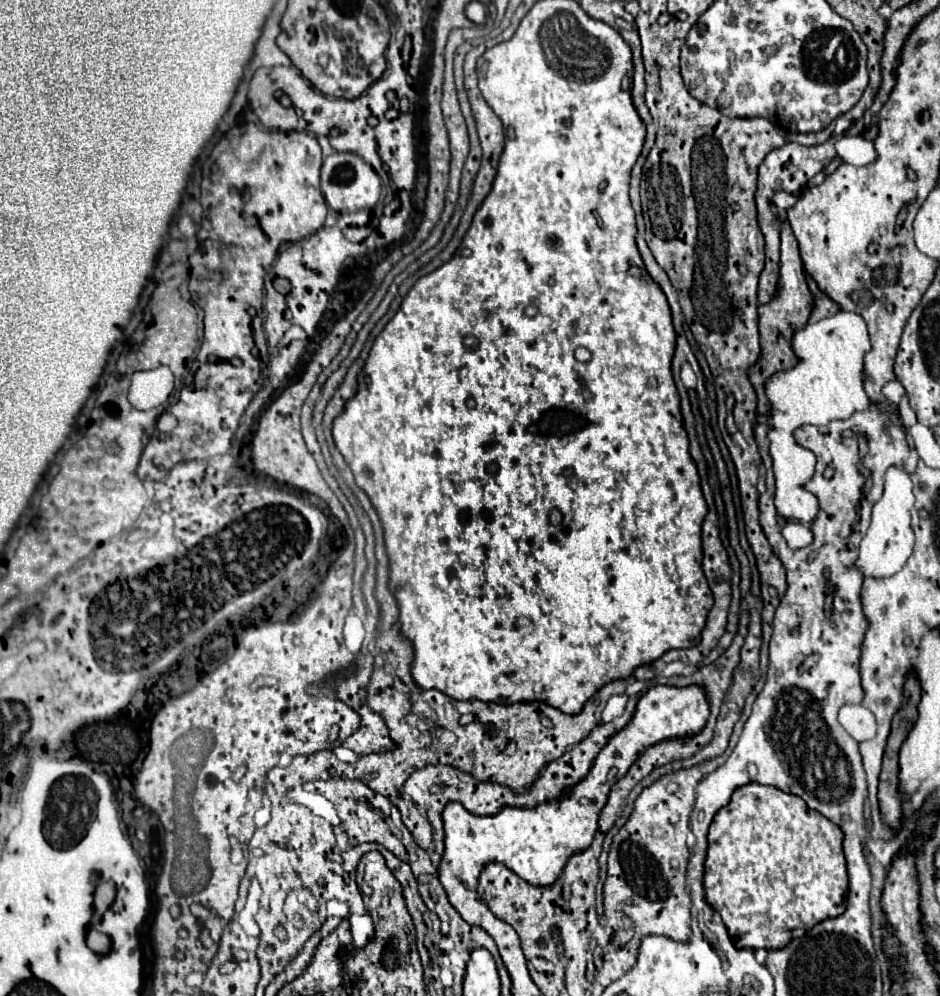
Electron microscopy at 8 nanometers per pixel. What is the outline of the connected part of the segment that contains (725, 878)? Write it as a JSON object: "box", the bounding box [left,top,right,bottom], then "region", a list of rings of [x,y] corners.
{"box":[705,783,849,949],"region":[[[749,783],[745,787],[739,787],[729,805],[723,807],[711,827],[709,827],[709,849],[707,849],[707,859],[705,859],[705,893],[707,893],[707,903],[713,905],[713,909],[721,915],[723,923],[727,925],[727,931],[735,943],[735,947],[747,947],[747,949],[783,949],[791,939],[801,937],[807,929],[811,929],[813,925],[831,919],[831,917],[839,917],[845,911],[845,897],[847,897],[847,887],[849,887],[849,877],[847,877],[847,867],[845,867],[845,857],[843,857],[843,831],[831,823],[827,817],[823,817],[817,811],[811,811],[807,807],[807,803],[797,797],[797,795],[789,795],[783,793],[777,787],[767,787],[767,785],[759,785],[759,783]]]}

